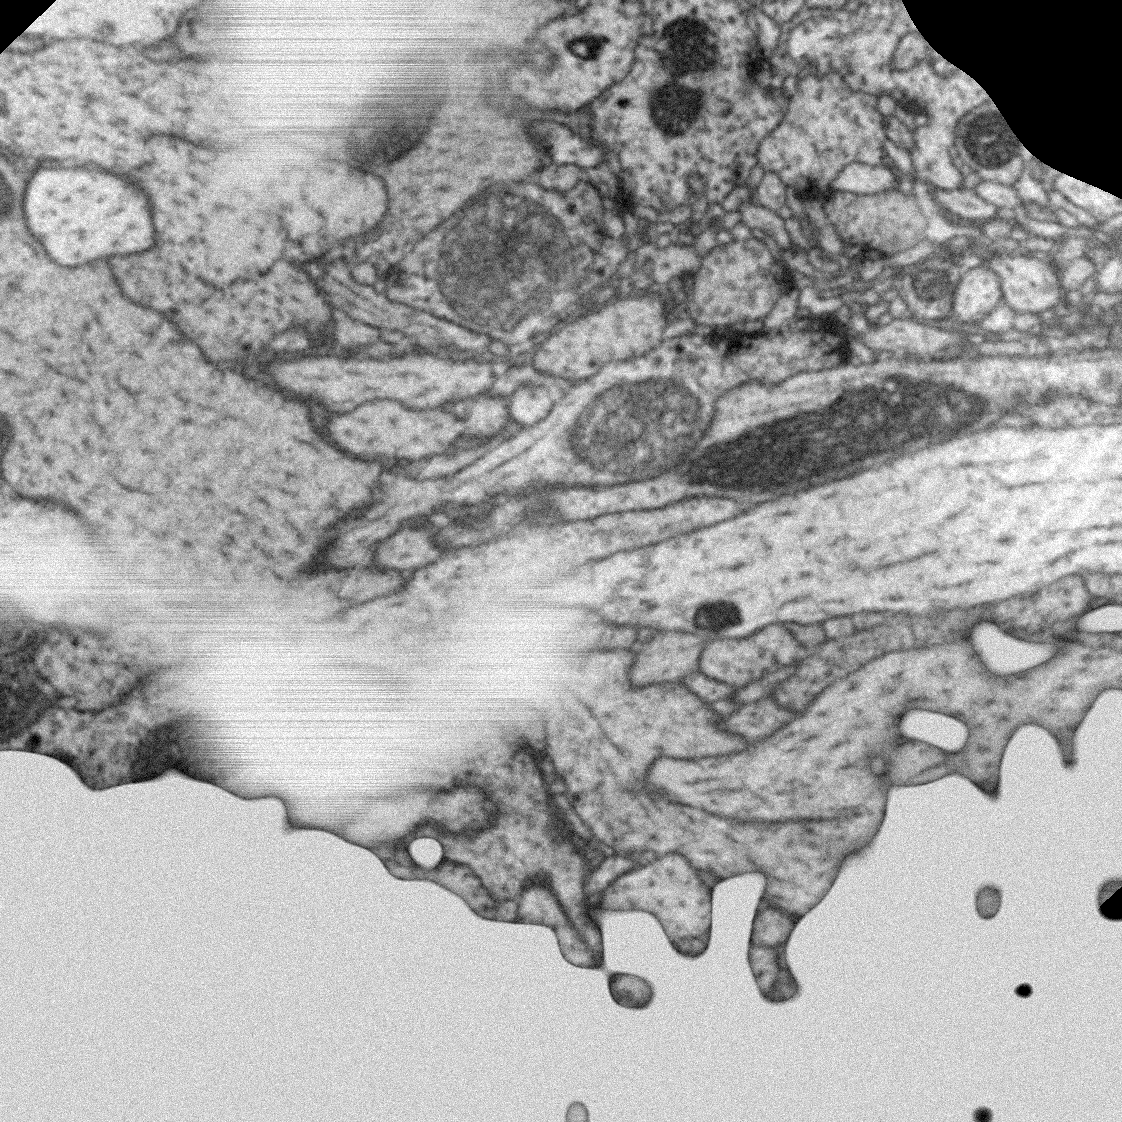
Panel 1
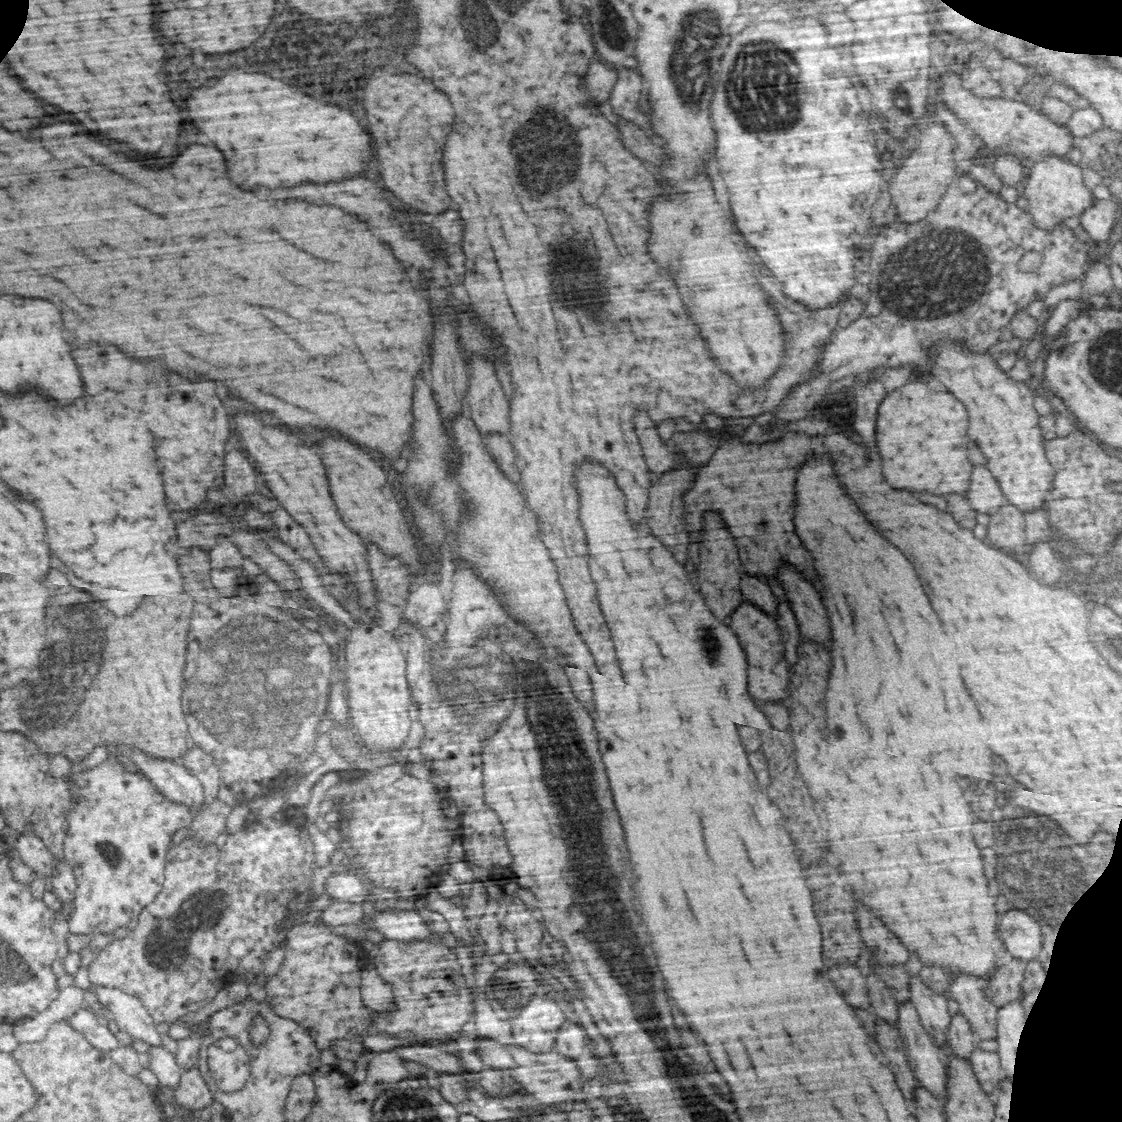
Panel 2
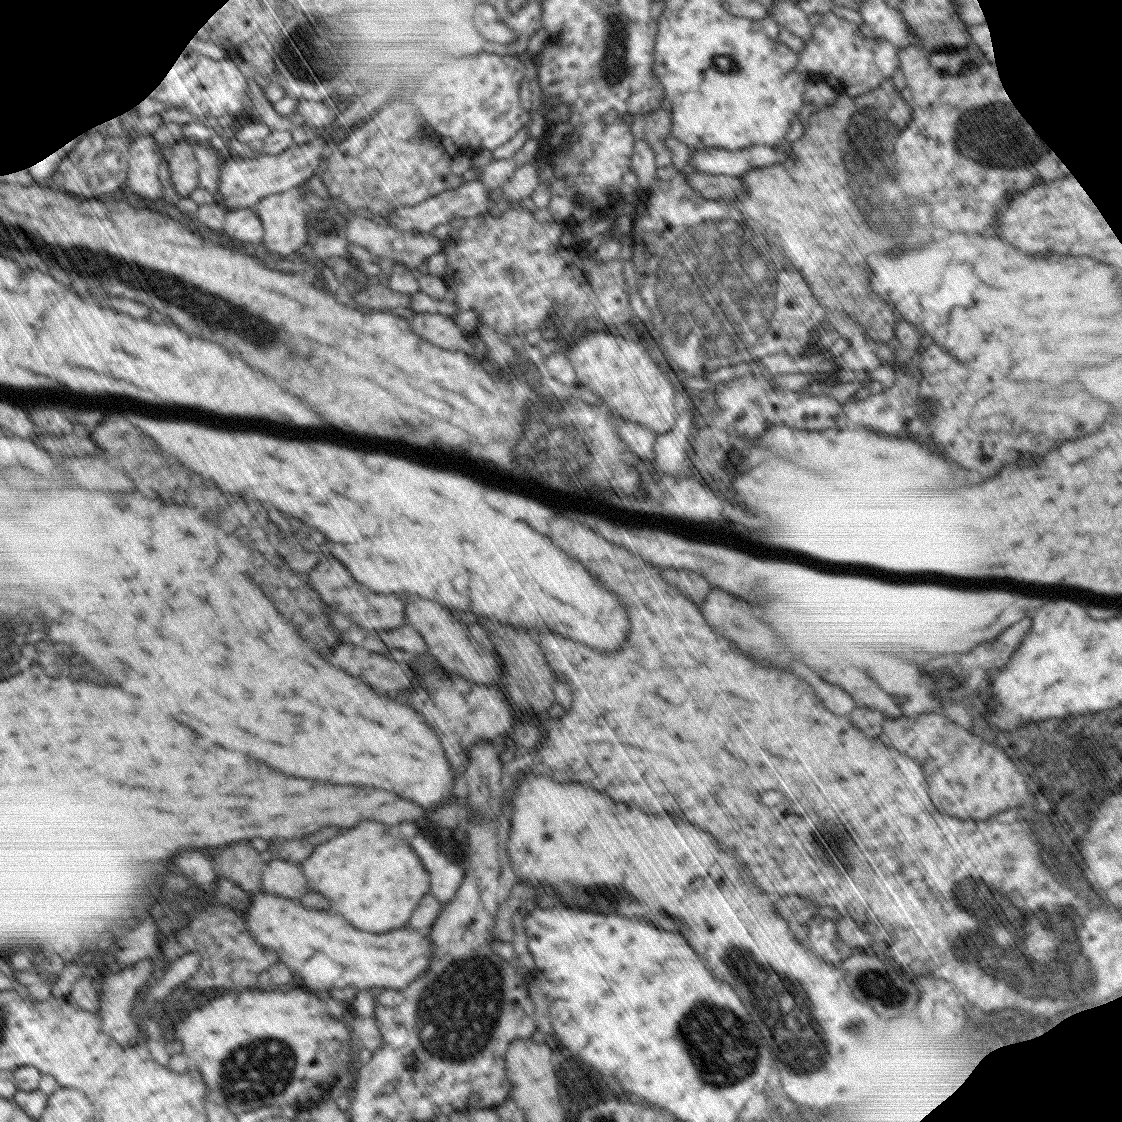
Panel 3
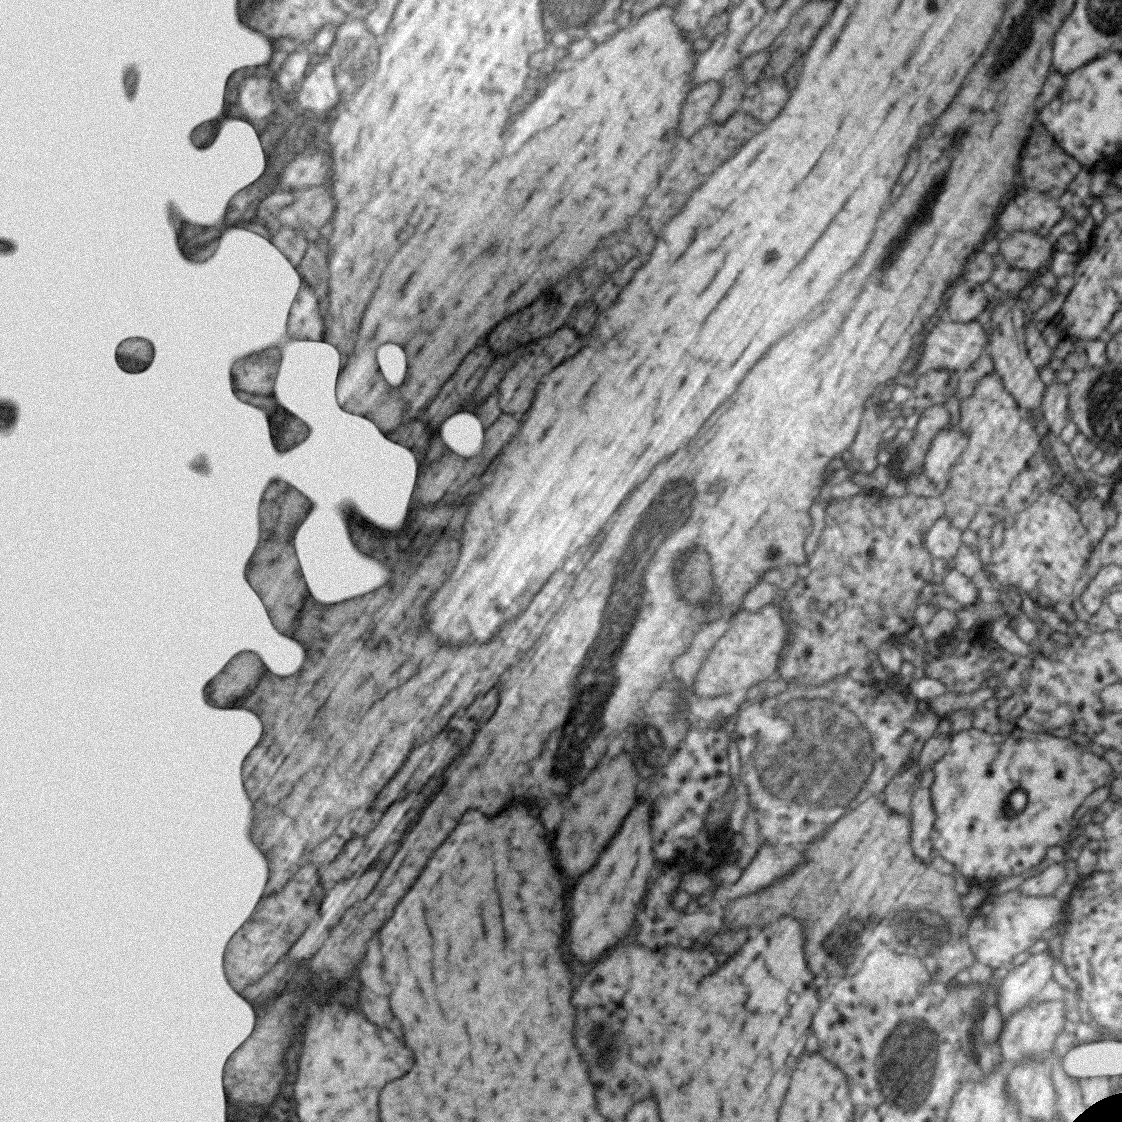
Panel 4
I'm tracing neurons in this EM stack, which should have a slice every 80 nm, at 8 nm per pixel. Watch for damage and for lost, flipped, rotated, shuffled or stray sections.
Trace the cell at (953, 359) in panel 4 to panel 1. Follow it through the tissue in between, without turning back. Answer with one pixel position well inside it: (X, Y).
(978, 292)

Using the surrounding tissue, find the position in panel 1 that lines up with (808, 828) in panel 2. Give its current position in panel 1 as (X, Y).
(942, 631)

